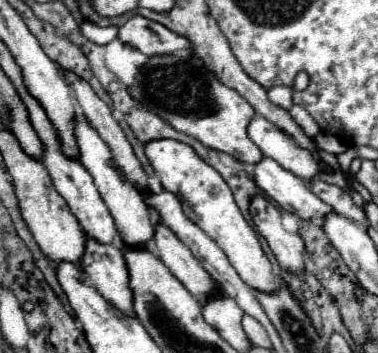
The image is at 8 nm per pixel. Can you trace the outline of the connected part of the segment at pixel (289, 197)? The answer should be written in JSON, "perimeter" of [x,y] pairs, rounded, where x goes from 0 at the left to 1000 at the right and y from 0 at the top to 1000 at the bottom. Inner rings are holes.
{"perimeter":[[[696,445],[685,462],[675,462],[669,513],[712,564],[791,615],[860,615],[870,598],[881,598],[876,581],[854,575],[839,552],[823,547],[802,507],[754,484],[712,445]]]}

